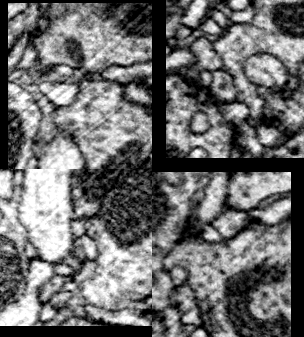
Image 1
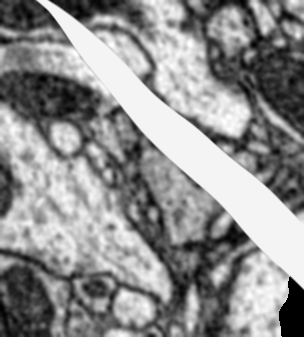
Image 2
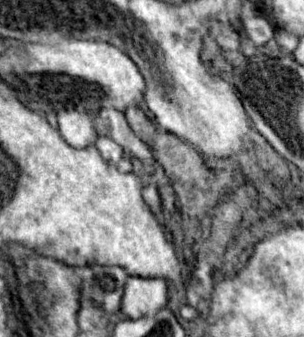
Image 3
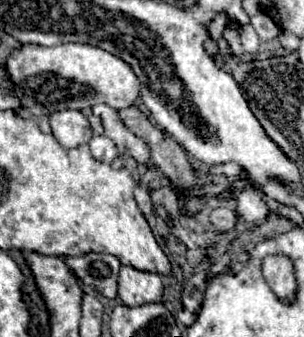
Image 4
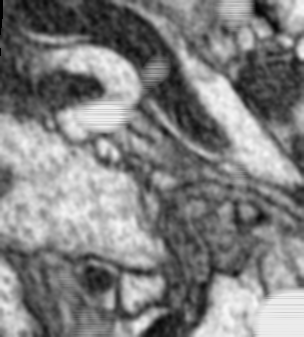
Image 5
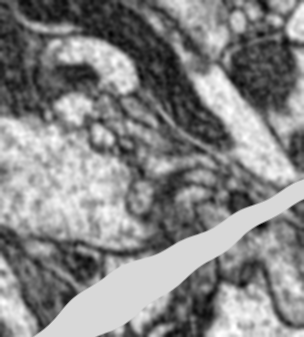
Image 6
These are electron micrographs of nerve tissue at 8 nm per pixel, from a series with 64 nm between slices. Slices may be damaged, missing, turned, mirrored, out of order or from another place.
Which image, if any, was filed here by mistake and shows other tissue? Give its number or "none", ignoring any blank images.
1

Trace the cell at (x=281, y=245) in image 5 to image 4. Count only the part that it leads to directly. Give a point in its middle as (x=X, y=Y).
(x=279, y=271)

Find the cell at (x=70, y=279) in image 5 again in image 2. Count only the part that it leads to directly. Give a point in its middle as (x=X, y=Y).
(x=95, y=291)

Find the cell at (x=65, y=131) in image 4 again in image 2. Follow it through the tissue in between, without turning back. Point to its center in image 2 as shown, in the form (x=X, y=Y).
(x=68, y=139)

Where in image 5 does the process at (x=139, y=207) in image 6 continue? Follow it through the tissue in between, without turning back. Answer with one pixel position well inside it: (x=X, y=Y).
(x=153, y=205)

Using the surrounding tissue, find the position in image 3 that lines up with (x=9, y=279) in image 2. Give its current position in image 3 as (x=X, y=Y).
(x=17, y=263)

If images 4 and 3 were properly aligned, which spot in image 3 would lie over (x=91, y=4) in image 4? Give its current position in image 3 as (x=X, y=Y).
(x=102, y=1)

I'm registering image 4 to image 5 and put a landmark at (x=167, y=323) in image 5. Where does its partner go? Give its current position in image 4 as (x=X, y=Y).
(x=163, y=321)

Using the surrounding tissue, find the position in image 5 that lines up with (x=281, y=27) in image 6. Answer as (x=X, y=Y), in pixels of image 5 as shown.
(x=291, y=49)

